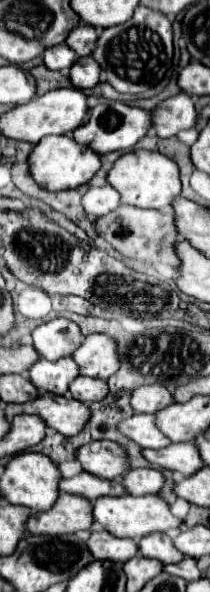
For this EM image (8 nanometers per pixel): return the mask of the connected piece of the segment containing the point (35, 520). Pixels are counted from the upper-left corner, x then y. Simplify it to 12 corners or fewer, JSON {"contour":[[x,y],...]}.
{"contour":[[58,494],[50,510],[30,514],[30,534],[88,530],[90,500]]}

